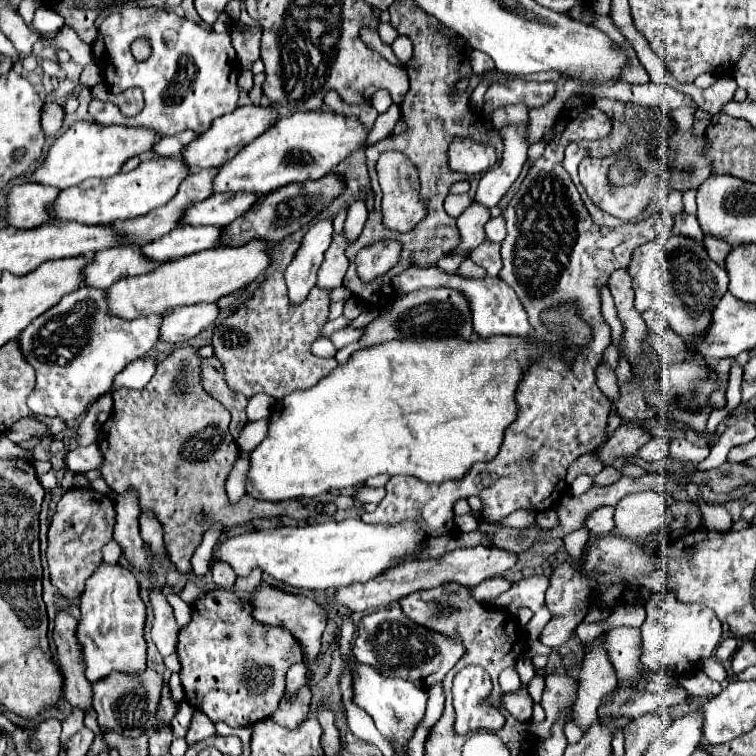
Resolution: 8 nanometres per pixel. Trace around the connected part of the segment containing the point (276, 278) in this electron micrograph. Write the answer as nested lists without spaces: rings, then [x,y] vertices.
[[[283,273],[269,275],[255,295],[247,299],[245,305],[231,317],[227,317],[221,329],[215,329],[213,333],[213,353],[223,365],[229,389],[245,395],[247,399],[257,393],[265,393],[279,401],[297,389],[317,385],[319,379],[337,367],[335,359],[321,359],[309,351],[327,321],[327,313],[329,291],[313,287],[309,297],[299,307],[291,307]]]

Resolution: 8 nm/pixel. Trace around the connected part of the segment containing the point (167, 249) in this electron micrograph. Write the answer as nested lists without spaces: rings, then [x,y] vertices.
[[[209,225],[177,227],[175,231],[163,235],[161,239],[147,243],[141,251],[147,257],[169,261],[203,249],[217,247],[217,235],[221,235],[221,227],[209,227]]]

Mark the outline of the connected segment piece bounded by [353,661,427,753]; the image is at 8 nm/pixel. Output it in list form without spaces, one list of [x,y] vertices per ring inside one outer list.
[[[353,661],[353,689],[355,689],[353,703],[363,707],[373,717],[379,733],[391,745],[399,745],[405,753],[409,753],[407,745],[413,739],[417,725],[425,717],[425,701],[427,701],[425,689],[419,689],[405,679],[387,679],[377,669],[355,661]]]

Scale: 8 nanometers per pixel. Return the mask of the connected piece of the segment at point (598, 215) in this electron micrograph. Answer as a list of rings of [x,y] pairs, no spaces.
[[[581,191],[581,199],[583,199],[583,203],[585,203],[585,207],[587,207],[587,211],[589,211],[593,223],[597,223],[597,225],[611,225],[611,227],[623,223],[621,219],[613,219],[611,215],[607,215],[607,213],[603,213],[599,207],[595,207],[595,205],[589,201],[589,197],[585,195],[585,191]]]

